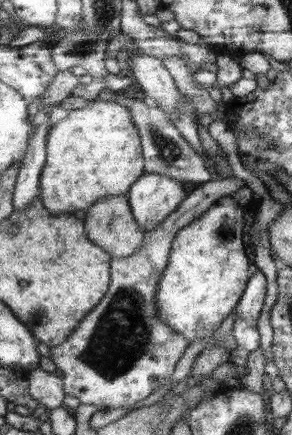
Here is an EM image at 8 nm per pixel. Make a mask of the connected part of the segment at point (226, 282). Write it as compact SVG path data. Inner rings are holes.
M223 198L207 210L202 217L195 219L189 226L180 230L175 237L169 264L163 271L163 277L161 277L159 289L157 289L156 316L172 330L185 336L185 339L189 340L189 344L197 342L205 336L213 336L221 328L223 320L229 314L233 314L233 310L239 306L239 302L243 298L252 277L249 271L251 258L249 258L249 254L245 250L245 242L243 242L243 237L248 231L245 228L246 223L247 209L233 203L230 199Z

